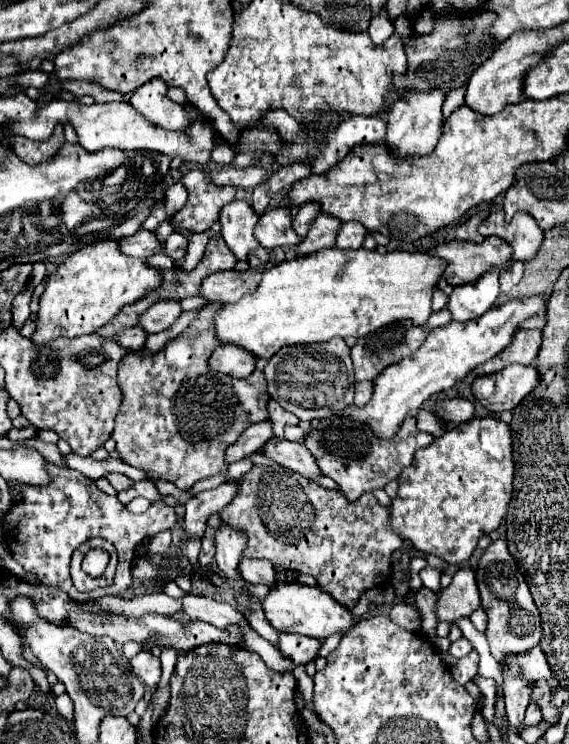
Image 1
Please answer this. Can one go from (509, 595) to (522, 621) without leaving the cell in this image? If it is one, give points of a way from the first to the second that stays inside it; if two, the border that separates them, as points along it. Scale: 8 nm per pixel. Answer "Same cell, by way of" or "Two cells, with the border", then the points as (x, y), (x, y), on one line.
Same cell, by way of (519, 613)

